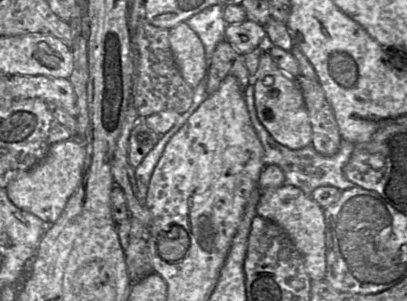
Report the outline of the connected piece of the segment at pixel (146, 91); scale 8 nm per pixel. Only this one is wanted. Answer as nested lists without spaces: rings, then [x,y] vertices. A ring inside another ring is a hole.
[[[143,16],[136,28],[135,52],[138,55],[134,94],[137,114],[145,118],[165,110],[179,114],[187,112],[193,103],[194,88],[183,79],[175,63],[169,43],[169,30],[152,25]]]

